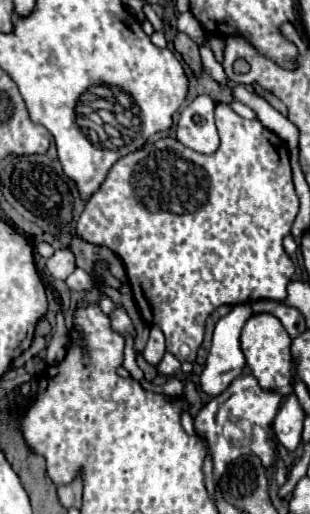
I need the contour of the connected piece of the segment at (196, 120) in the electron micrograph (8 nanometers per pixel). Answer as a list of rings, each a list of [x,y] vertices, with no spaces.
[[[198,96],[180,114],[176,138],[202,154],[212,154],[218,148],[218,132],[214,124],[216,102],[210,96]]]

